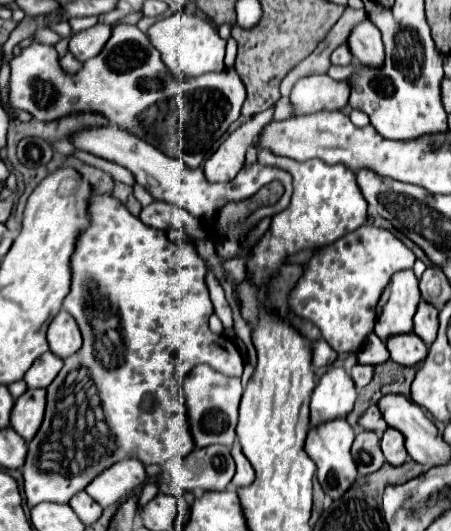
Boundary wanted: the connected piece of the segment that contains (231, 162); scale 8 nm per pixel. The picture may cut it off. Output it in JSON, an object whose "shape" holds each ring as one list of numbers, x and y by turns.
{"shape":[[274,106,262,114,256,114,250,122,240,126,230,138,204,162,204,176,208,182,228,182,244,166,244,156,248,146,254,142,262,126,272,120]]}

